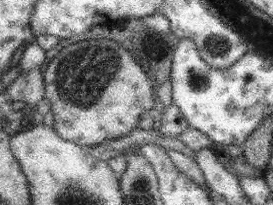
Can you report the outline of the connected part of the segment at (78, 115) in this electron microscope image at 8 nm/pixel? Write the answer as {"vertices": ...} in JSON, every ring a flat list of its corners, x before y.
{"vertices":[[101,39,72,44,63,53,56,53,44,70,46,100,52,105,56,130,61,137,87,148,92,149,129,135,139,127,143,113,155,111,155,101,159,100,147,71,133,57,133,53,117,41]]}

